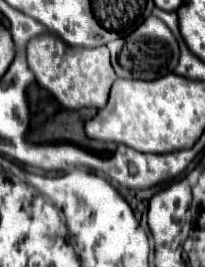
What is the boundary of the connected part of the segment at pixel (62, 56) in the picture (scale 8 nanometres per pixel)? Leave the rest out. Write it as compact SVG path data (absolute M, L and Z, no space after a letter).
M44 33L28 41L26 55L28 55L28 67L34 73L38 85L48 89L62 107L102 109L106 105L110 87L116 81L116 73L110 65L110 53L106 47L94 47L94 49L70 47L70 45L64 45L60 37L52 33Z

